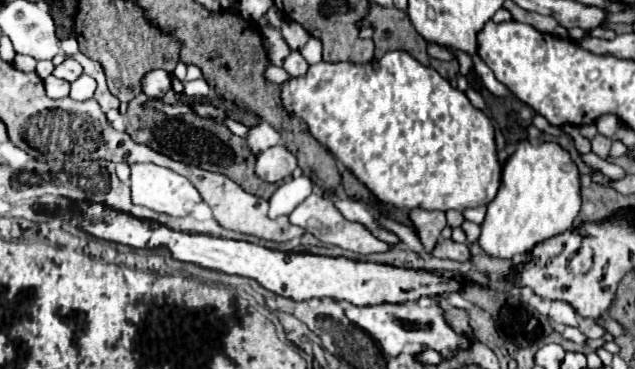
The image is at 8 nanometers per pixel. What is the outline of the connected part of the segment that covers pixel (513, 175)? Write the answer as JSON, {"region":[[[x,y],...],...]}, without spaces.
{"region":[[[521,140],[503,166],[497,198],[487,206],[479,246],[497,258],[527,254],[535,244],[571,228],[581,210],[581,176],[571,154],[557,142],[533,146]]]}

